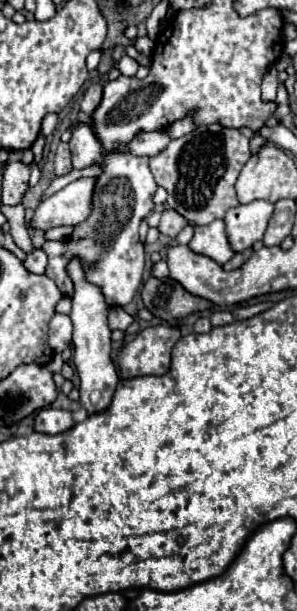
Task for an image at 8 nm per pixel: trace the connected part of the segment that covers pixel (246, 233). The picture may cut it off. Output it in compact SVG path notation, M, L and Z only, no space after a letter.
M254 201L248 205L238 205L230 209L224 217L226 231L230 237L230 245L236 253L252 247L266 233L268 221L274 213L274 203L270 201Z

